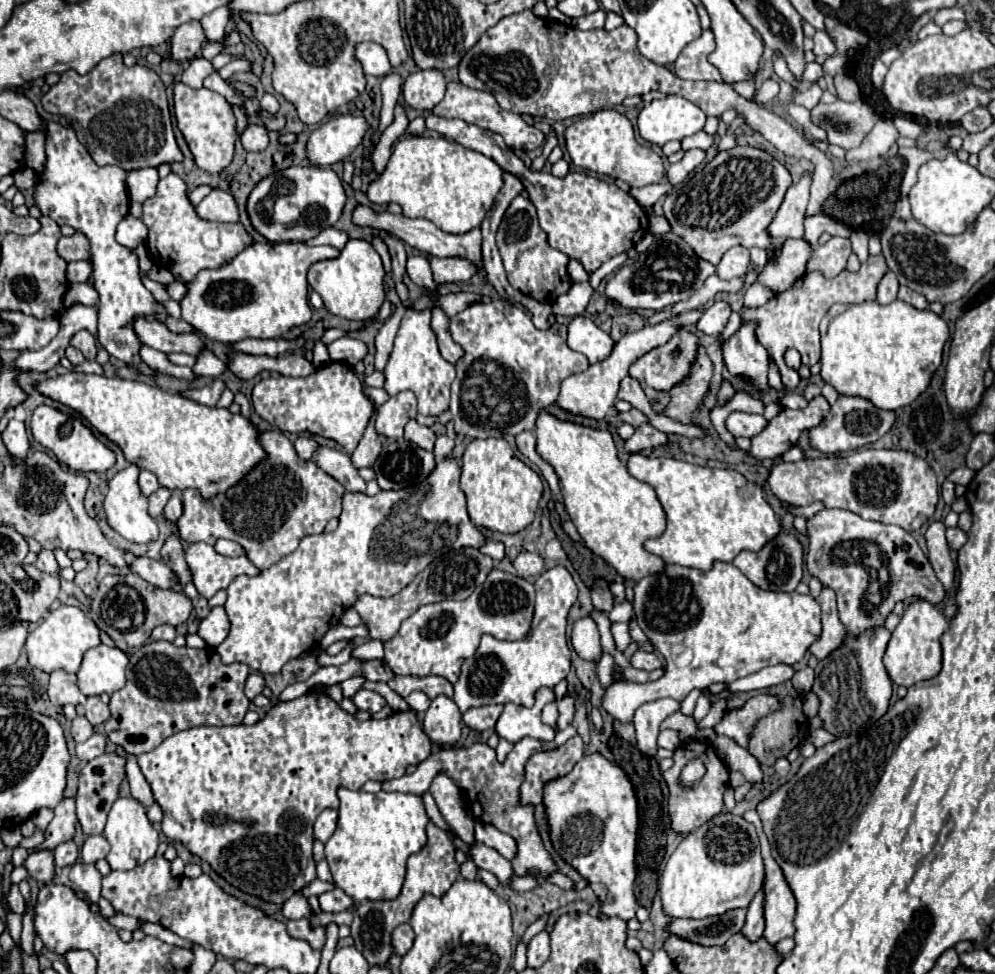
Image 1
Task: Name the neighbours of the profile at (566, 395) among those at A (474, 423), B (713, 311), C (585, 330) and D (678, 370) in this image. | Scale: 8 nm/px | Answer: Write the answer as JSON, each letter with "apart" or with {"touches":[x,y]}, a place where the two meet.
{"A":{"touches":[567,377]},"B":{"touches":[700,315]},"C":{"touches":[606,357]},"D":{"touches":[653,349]}}

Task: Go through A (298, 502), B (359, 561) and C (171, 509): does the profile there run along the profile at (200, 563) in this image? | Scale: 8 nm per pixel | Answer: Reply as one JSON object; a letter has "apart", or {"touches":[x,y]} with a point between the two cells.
{"A":{"touches":[252,563]},"B":{"touches":[242,575]},"C":"apart"}

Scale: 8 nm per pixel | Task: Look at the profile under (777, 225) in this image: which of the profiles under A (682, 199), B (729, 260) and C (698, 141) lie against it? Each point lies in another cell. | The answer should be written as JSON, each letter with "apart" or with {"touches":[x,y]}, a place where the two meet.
{"A":{"touches":[775,214]},"B":"apart","C":"apart"}

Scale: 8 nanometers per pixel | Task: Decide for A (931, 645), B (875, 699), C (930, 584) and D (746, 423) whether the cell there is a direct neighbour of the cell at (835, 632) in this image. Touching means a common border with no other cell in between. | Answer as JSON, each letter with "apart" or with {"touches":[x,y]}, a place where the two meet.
{"A":"apart","B":{"touches":[834,649]},"C":{"touches":[837,608]},"D":"apart"}

